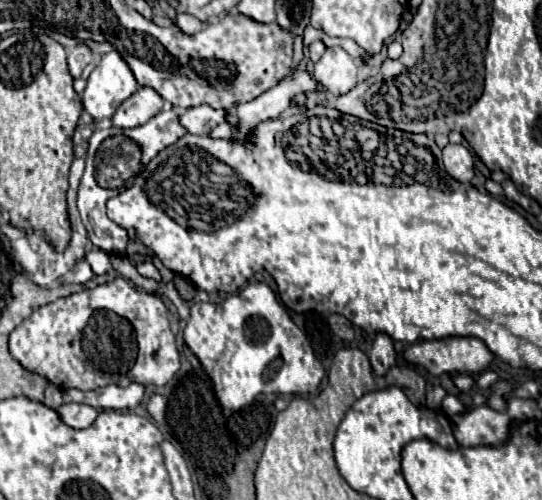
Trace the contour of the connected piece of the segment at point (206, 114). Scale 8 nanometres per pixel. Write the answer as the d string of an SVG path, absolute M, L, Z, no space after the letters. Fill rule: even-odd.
M197 106L197 108L189 108L179 116L181 126L189 132L189 134L197 134L203 136L207 132L211 132L217 124L221 124L225 120L225 112L223 110L213 110L209 106Z

